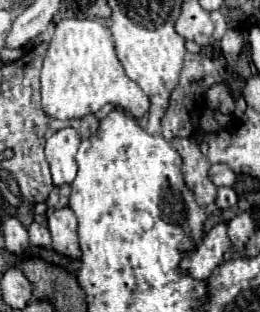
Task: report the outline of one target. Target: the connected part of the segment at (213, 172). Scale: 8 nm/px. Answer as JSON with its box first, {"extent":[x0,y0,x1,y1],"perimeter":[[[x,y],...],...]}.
{"extent":[210,163,236,187],"perimeter":[[[216,163],[216,165],[210,167],[210,179],[212,179],[214,185],[222,187],[222,185],[234,185],[236,177],[234,177],[234,171],[228,165]]]}

